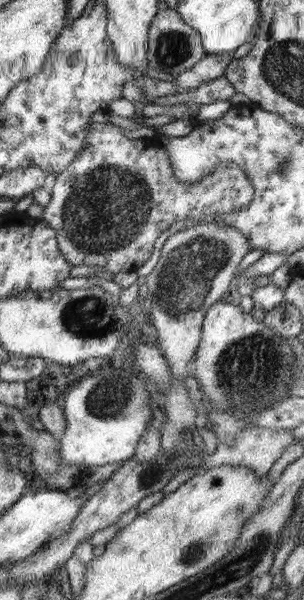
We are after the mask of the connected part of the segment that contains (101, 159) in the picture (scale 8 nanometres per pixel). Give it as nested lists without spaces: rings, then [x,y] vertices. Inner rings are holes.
[[[92,122],[80,155],[59,174],[41,220],[57,233],[59,252],[72,266],[98,265],[111,274],[134,272],[148,261],[158,236],[172,225],[197,225],[246,208],[255,191],[236,164],[219,165],[200,181],[178,181],[159,138],[130,139],[112,122]]]

